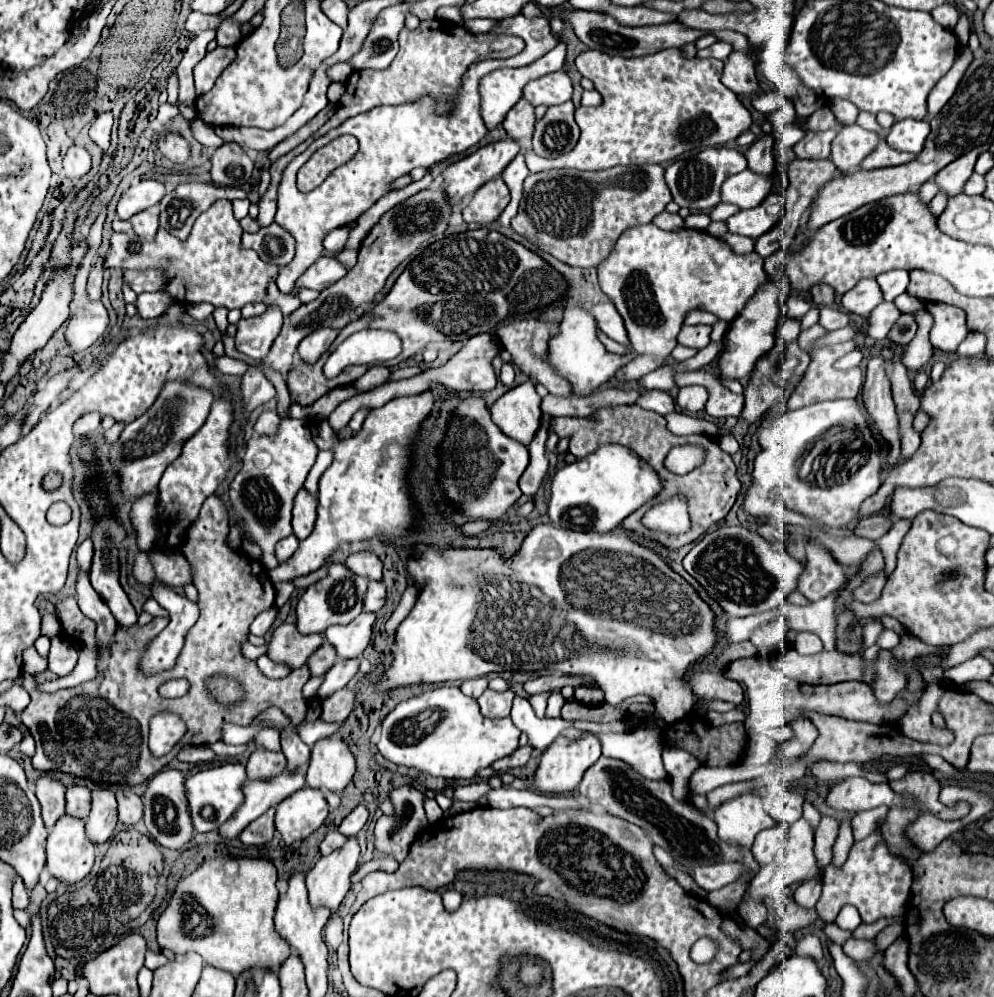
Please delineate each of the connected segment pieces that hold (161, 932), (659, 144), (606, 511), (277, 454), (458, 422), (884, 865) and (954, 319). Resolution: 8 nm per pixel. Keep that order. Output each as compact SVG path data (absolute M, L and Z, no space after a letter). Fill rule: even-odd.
M210 859L202 867L198 867L192 875L180 879L172 901L168 909L158 919L158 945L160 949L168 947L174 953L188 953L196 951L208 965L228 971L234 977L248 971L248 969L278 969L288 957L290 947L286 947L284 939L278 939L278 933L274 931L274 911L278 903L278 889L276 889L276 867L268 859ZM184 897L192 897L208 917L212 917L210 935L192 937L184 933Z
M588 49L574 61L582 77L594 81L604 97L600 107L578 107L574 119L582 131L570 155L542 159L526 151L530 173L568 167L602 171L616 165L644 165L674 161L684 151L734 141L752 123L738 97L720 81L724 63L716 59L684 59L680 49L666 49L644 57L620 57Z
M606 445L594 455L566 465L552 477L548 517L554 525L564 529L608 533L660 491L662 479L646 461L634 455L628 447Z
M284 419L274 437L252 437L246 445L244 465L242 465L240 473L234 477L234 481L230 483L230 505L236 509L236 515L242 521L246 535L262 547L264 555L260 561L264 563L266 569L274 569L278 565L278 559L274 559L274 545L282 537L292 533L292 525L290 525L292 503L294 503L298 489L304 485L306 475L316 461L316 455L318 455L318 447L312 441L308 421L304 421L304 419Z
M466 397L458 399L458 407L448 431L446 441L442 443L442 487L446 495L462 507L466 517L474 519L500 519L506 511L522 497L518 479L528 467L528 449L506 437L490 419L482 399Z
M878 829L864 841L854 843L844 867L840 869L832 865L826 867L824 889L816 903L816 911L820 919L826 923L834 921L844 905L854 905L864 923L874 923L882 917L902 917L908 905L910 885L912 885L910 867L906 867L902 859L896 859L894 855L890 855Z
M932 303L930 313L934 315L934 327L930 331L932 345L945 352L955 352L962 339L968 335L964 311L958 307L952 307L952 305Z

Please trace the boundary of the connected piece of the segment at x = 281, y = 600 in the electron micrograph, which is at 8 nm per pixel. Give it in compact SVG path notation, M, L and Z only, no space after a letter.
M282 581L282 583L276 583L274 587L276 587L276 607L282 607L290 599L294 585L290 581Z

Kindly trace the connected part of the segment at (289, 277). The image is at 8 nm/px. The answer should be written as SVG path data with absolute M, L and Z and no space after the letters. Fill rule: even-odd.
M518 15L518 19L504 19L498 21L496 27L490 33L512 33L522 37L526 47L510 59L488 59L488 61L478 61L472 63L466 73L462 75L462 85L460 91L454 99L454 111L450 115L438 115L436 113L436 103L430 95L420 97L418 101L406 103L406 105L396 105L396 107L376 107L368 113L350 117L344 121L340 127L330 129L326 135L318 137L302 155L298 155L284 171L282 183L278 187L278 213L276 213L276 223L286 229L294 241L296 241L296 255L290 265L280 269L280 275L276 279L276 285L282 293L290 293L294 289L296 279L316 261L320 259L322 253L322 239L328 231L334 227L344 227L350 221L356 221L366 209L370 209L380 197L392 191L392 181L408 175L414 167L426 167L440 163L448 159L454 153L462 153L468 147L476 145L484 135L486 127L478 115L478 105L480 105L480 95L478 95L478 83L484 75L492 73L494 69L500 67L522 67L530 65L532 61L540 59L546 55L546 51L554 49L558 45L558 39L552 35L548 19L546 17L536 17L528 19L524 15ZM340 135L356 135L358 139L358 153L344 165L340 165L336 171L332 171L326 181L308 191L300 193L296 189L296 173L298 169L310 159L310 155L330 143L330 139L336 139Z

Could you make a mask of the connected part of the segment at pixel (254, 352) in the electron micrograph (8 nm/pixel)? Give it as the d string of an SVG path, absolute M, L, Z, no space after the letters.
M266 305L266 311L258 317L240 319L236 331L236 349L252 359L262 359L270 351L274 339L282 327L282 311L276 305Z

